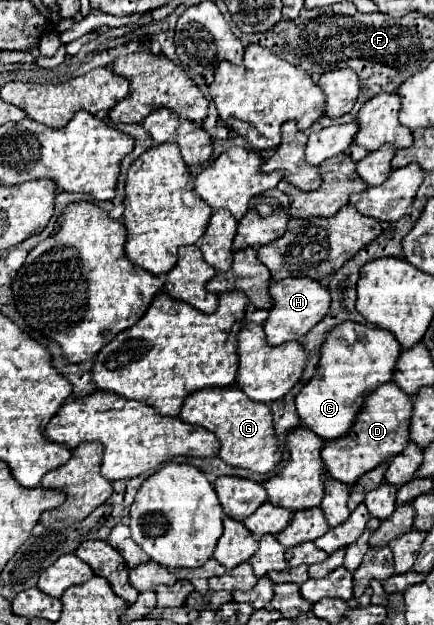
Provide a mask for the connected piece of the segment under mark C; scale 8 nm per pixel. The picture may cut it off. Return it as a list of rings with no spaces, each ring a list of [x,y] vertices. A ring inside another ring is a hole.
[[[346,321],[338,325],[324,343],[322,359],[316,367],[314,377],[296,397],[296,409],[306,429],[320,435],[324,441],[332,441],[350,433],[356,415],[362,411],[368,395],[380,385],[390,383],[396,371],[396,361],[402,349],[392,333]]]

